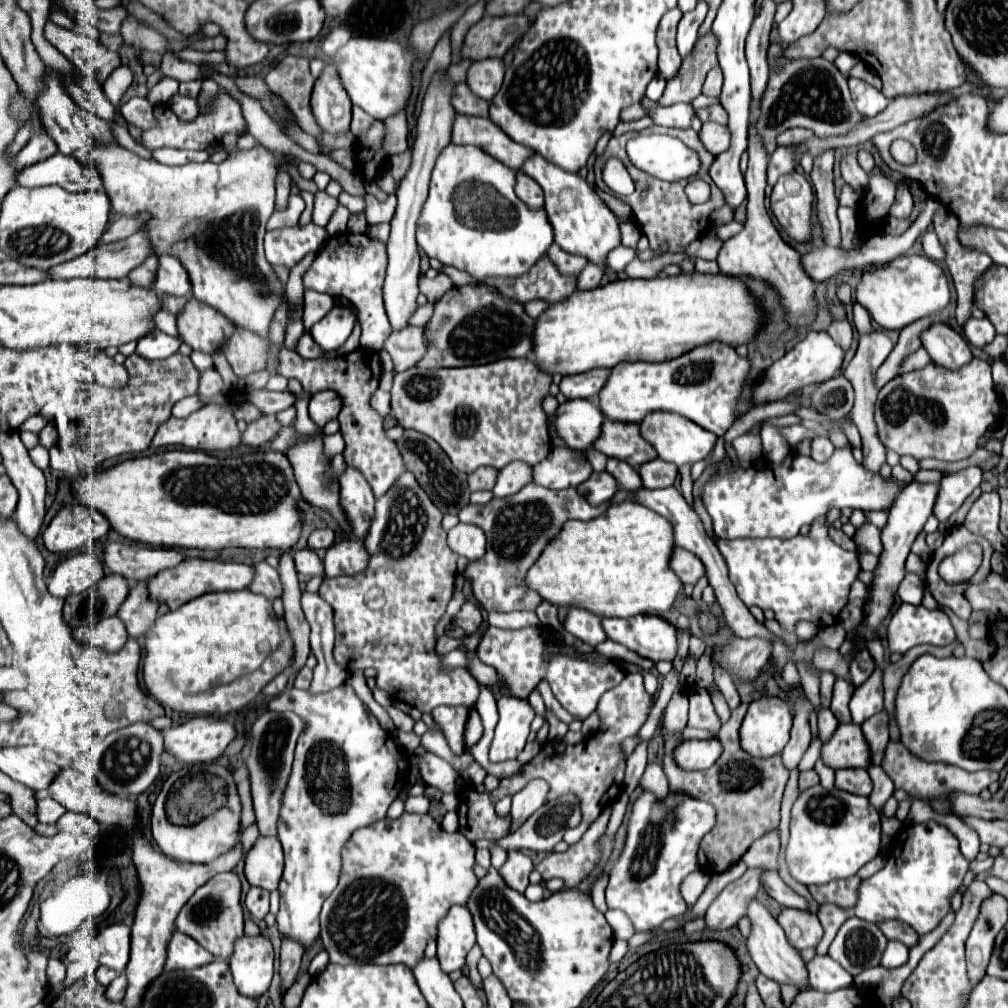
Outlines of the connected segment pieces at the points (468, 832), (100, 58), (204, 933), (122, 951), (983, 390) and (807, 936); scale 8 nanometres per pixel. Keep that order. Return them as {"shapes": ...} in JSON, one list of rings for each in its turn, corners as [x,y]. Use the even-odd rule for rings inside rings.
{"shapes":[[[[474,789],[464,791],[460,795],[460,807],[458,807],[458,817],[460,817],[460,833],[466,835],[468,841],[476,841],[476,839],[502,839],[508,833],[510,827],[510,817],[498,817],[494,813],[494,805],[488,799],[488,793],[476,793]],[[468,793],[474,795],[474,799],[466,799]]],[[[52,21],[44,27],[44,37],[86,77],[98,79],[98,83],[104,83],[110,73],[120,67],[120,57],[112,51],[106,51],[106,47],[100,41],[94,41],[86,35],[74,33],[70,29],[64,29]]],[[[218,873],[206,885],[202,885],[182,907],[176,917],[176,929],[190,935],[198,945],[210,951],[216,959],[228,961],[234,951],[234,943],[244,935],[244,917],[240,905],[240,881],[234,873]]],[[[110,925],[104,927],[96,937],[92,937],[92,953],[100,965],[108,969],[122,971],[130,955],[130,927]]],[[[972,359],[960,371],[948,371],[946,367],[928,365],[920,371],[898,375],[886,383],[874,403],[874,421],[878,427],[880,441],[886,449],[898,455],[912,455],[914,459],[940,459],[940,461],[962,461],[968,459],[976,449],[980,437],[996,423],[1004,419],[1004,403],[992,381],[992,365],[982,359]]],[[[782,909],[780,917],[778,917],[778,923],[786,931],[786,937],[788,937],[790,945],[798,951],[808,949],[808,947],[816,947],[820,943],[822,935],[824,935],[818,917],[808,913],[808,911]]]]}

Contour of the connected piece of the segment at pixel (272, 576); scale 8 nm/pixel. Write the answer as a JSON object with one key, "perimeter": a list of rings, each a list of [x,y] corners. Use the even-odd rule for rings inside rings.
{"perimeter":[[[266,561],[254,565],[254,569],[256,569],[256,575],[254,575],[250,591],[260,593],[260,595],[264,595],[270,601],[280,599],[282,591],[284,591],[282,583],[280,583],[280,573],[274,567],[270,567]]]}

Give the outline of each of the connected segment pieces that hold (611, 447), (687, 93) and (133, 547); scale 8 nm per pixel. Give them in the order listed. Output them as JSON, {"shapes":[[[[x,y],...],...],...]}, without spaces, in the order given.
{"shapes":[[[[604,419],[604,431],[600,433],[600,439],[596,439],[594,449],[608,457],[626,461],[632,467],[640,467],[658,457],[656,449],[640,435],[638,423],[620,423],[612,419]]],[[[708,33],[700,43],[694,45],[692,55],[682,61],[678,75],[666,83],[666,91],[658,103],[660,105],[692,103],[702,91],[706,73],[714,67],[718,67],[716,39],[712,33]]],[[[108,541],[102,561],[110,573],[122,575],[128,581],[146,581],[162,569],[176,567],[182,559],[182,553],[176,549],[154,549],[140,543]]]]}

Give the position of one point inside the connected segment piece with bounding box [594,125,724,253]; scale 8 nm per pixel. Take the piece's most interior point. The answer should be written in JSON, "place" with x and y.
{"place":[664,214]}

